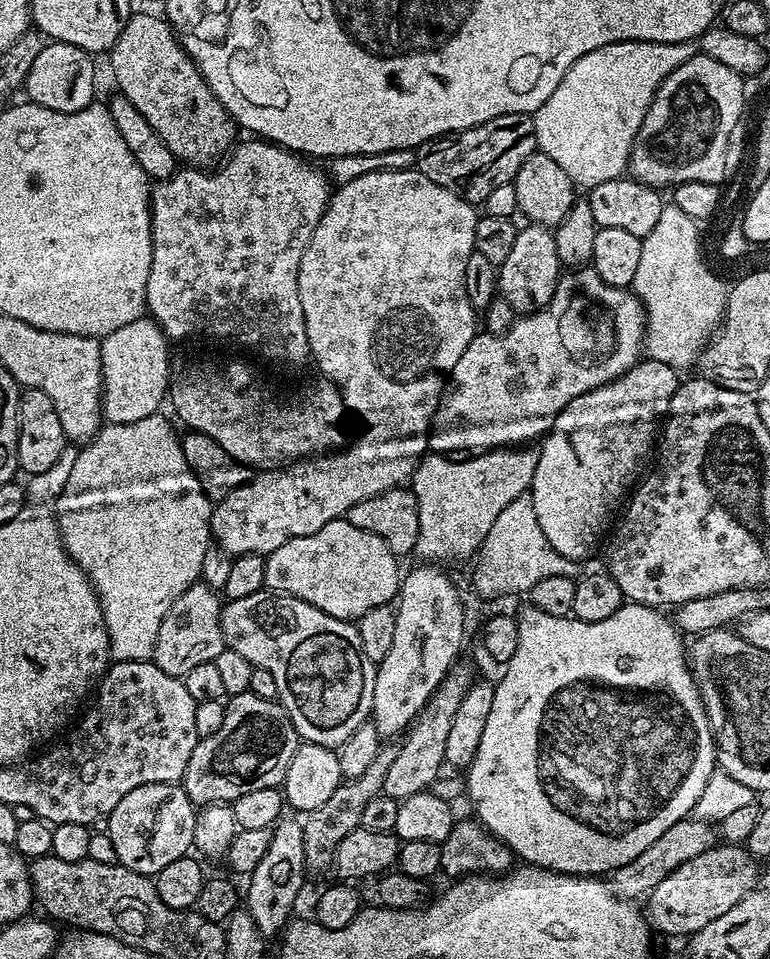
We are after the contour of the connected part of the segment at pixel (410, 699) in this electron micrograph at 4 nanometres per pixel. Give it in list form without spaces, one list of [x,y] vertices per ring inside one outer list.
[[[428,562],[419,566],[401,579],[394,642],[376,669],[370,720],[381,738],[399,737],[420,715],[444,675],[457,663],[456,655],[464,644],[464,604],[459,590],[443,567]]]

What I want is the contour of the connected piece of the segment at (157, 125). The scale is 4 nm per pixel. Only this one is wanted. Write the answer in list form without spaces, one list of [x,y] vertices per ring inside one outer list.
[[[139,12],[129,16],[127,22],[124,23],[122,34],[118,34],[116,44],[110,49],[112,76],[116,79],[117,86],[120,87],[117,88],[119,95],[130,98],[130,102],[134,102],[142,118],[146,118],[146,122],[150,122],[150,126],[158,130],[158,138],[162,138],[162,142],[170,146],[177,161],[188,166],[215,165],[233,147],[237,139],[238,125],[228,115],[222,102],[218,102],[212,85],[200,72],[200,64],[192,59],[189,49],[180,44],[180,37],[176,35],[167,19],[160,17],[159,20],[158,17],[151,16],[148,12]]]

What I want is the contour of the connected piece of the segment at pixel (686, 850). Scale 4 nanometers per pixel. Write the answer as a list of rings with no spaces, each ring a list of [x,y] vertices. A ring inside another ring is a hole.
[[[685,818],[674,822],[674,826],[670,826],[670,830],[662,834],[662,838],[658,838],[658,842],[648,846],[646,850],[638,854],[637,858],[634,858],[634,861],[616,869],[611,875],[610,886],[621,899],[636,900],[645,897],[678,866],[689,862],[690,858],[697,857],[703,851],[710,850],[717,840],[717,829],[707,820]]]

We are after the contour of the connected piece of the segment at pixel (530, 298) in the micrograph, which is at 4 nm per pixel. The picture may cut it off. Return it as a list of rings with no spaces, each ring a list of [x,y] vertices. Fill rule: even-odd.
[[[525,223],[517,231],[514,247],[510,249],[506,262],[498,265],[498,296],[508,302],[516,314],[536,312],[546,307],[550,298],[554,298],[554,290],[562,275],[562,265],[552,234],[551,227]]]

